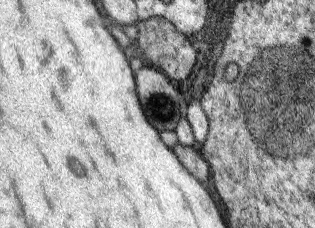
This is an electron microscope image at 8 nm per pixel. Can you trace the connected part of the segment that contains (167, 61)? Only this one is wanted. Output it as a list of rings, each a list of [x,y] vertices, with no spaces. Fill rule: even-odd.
[[[161,16],[138,20],[137,43],[152,67],[163,72],[172,81],[189,77],[197,61],[197,51],[185,34]]]

